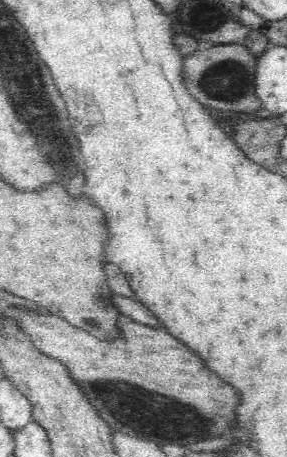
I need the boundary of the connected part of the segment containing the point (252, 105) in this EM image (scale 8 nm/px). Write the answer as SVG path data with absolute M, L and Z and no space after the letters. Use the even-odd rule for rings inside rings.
M215 44L206 50L193 49L185 54L184 83L192 96L212 111L259 111L264 105L255 89L258 59L259 55L249 52L244 44Z

